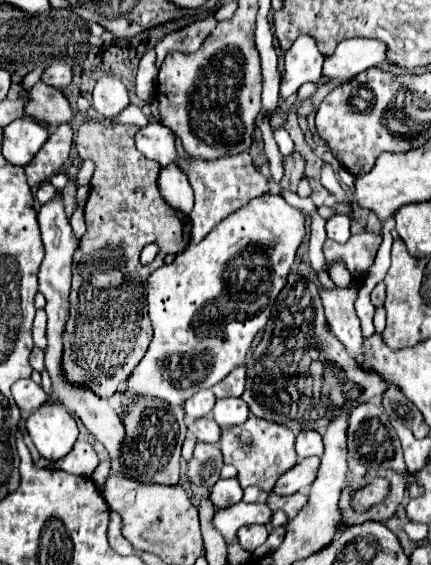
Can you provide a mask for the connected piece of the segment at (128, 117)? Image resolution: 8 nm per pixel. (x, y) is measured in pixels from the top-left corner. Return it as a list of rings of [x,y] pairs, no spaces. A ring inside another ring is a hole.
[[[130,104],[124,112],[120,112],[120,116],[116,116],[116,120],[110,120],[112,124],[136,124],[136,126],[146,126],[148,118],[140,112],[138,106]]]

